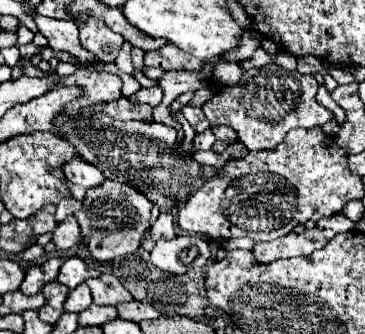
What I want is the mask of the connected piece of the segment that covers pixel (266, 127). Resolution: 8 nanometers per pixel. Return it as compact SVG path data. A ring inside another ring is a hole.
M277 64L245 70L235 88L221 88L201 110L211 126L231 126L247 150L275 148L291 128L323 126L333 114L317 100L317 80L311 74L289 72Z

